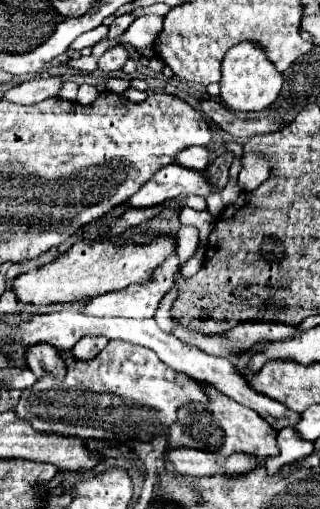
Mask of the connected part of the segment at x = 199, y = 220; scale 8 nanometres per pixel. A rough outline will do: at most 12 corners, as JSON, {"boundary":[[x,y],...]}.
{"boundary":[[182,208],[180,222],[200,230],[200,242],[206,242],[214,216],[206,210],[198,212]]}

